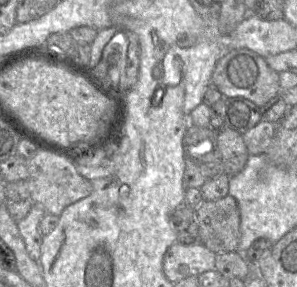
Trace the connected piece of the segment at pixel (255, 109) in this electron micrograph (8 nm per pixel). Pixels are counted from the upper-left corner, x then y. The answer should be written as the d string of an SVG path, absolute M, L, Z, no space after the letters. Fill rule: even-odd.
M227 98L225 103L224 127L241 135L262 120L260 107L246 98Z

